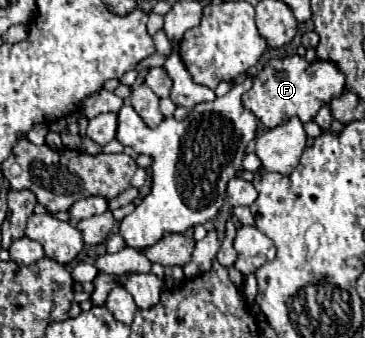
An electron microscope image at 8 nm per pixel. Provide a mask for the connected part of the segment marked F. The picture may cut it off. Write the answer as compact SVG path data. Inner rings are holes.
M292 54L268 60L264 68L254 76L252 88L242 96L242 104L266 128L274 128L292 116L298 116L302 122L312 120L316 112L324 104L330 104L334 96L340 96L342 90L344 90L344 74L332 62L324 60L308 62L306 58Z

